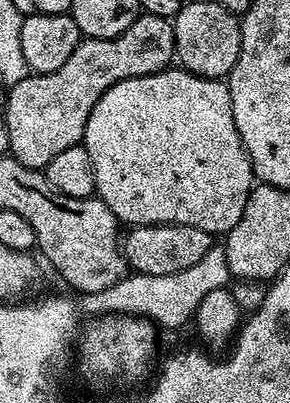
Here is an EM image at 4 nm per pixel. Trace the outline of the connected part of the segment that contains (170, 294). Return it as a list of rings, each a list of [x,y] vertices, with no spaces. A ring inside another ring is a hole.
[[[214,245],[205,258],[194,263],[188,270],[169,275],[146,275],[133,272],[105,291],[84,293],[79,296],[79,310],[90,317],[104,316],[107,313],[126,313],[143,316],[159,326],[180,327],[195,316],[196,309],[204,296],[225,287],[231,280],[229,263],[223,246]]]

